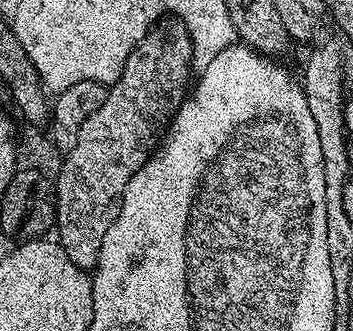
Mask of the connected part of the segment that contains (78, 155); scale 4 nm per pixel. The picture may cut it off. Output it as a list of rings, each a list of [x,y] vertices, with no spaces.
[[[173,24],[167,29],[151,28],[146,37],[140,39],[138,46],[128,55],[120,79],[107,88],[104,103],[100,103],[97,111],[88,115],[84,127],[80,127],[76,147],[64,154],[63,161],[66,162],[56,176],[56,240],[64,255],[68,255],[68,259],[72,259],[78,269],[90,271],[98,264],[104,235],[108,235],[108,227],[116,219],[118,205],[122,202],[132,175],[144,167],[144,163],[158,148],[166,130],[170,128],[170,121],[188,96],[192,85],[190,73],[194,52],[186,35],[186,26]]]

